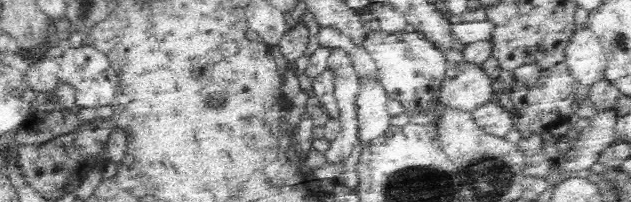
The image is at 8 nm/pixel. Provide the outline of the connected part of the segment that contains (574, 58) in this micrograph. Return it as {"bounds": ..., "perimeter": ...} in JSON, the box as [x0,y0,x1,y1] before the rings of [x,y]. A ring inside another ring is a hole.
{"bounds":[565,29,607,87],"perimeter":[[[589,29],[576,30],[566,49],[565,62],[570,75],[581,85],[591,87],[605,78],[607,56],[597,36]]]}

